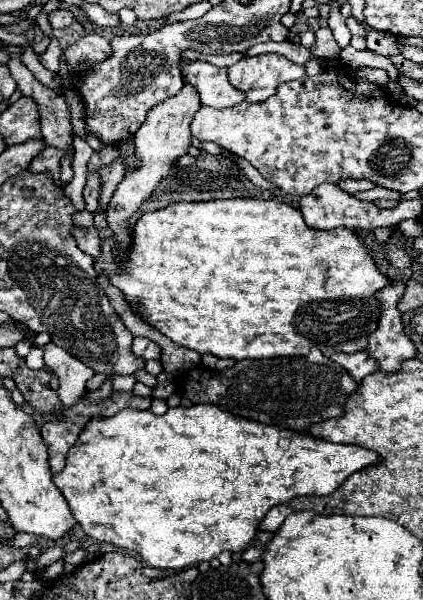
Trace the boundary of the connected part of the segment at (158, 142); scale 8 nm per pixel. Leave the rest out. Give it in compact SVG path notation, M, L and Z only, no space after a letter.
M189 83L183 85L183 89L157 103L149 113L147 113L147 119L143 121L143 125L139 127L139 131L135 133L133 141L135 141L135 149L137 149L137 155L141 159L141 169L137 171L127 171L123 181L119 183L115 195L111 197L109 201L109 211L107 211L107 221L109 221L109 227L113 229L113 235L117 239L117 251L125 251L125 247L129 247L129 225L125 223L125 219L129 219L133 213L137 213L139 205L153 193L153 189L157 187L157 183L167 177L167 171L171 171L175 167L175 161L179 159L179 155L185 155L189 145L191 145L191 131L189 131L189 125L195 117L195 111L201 107L199 103L199 93L195 87L191 87Z

